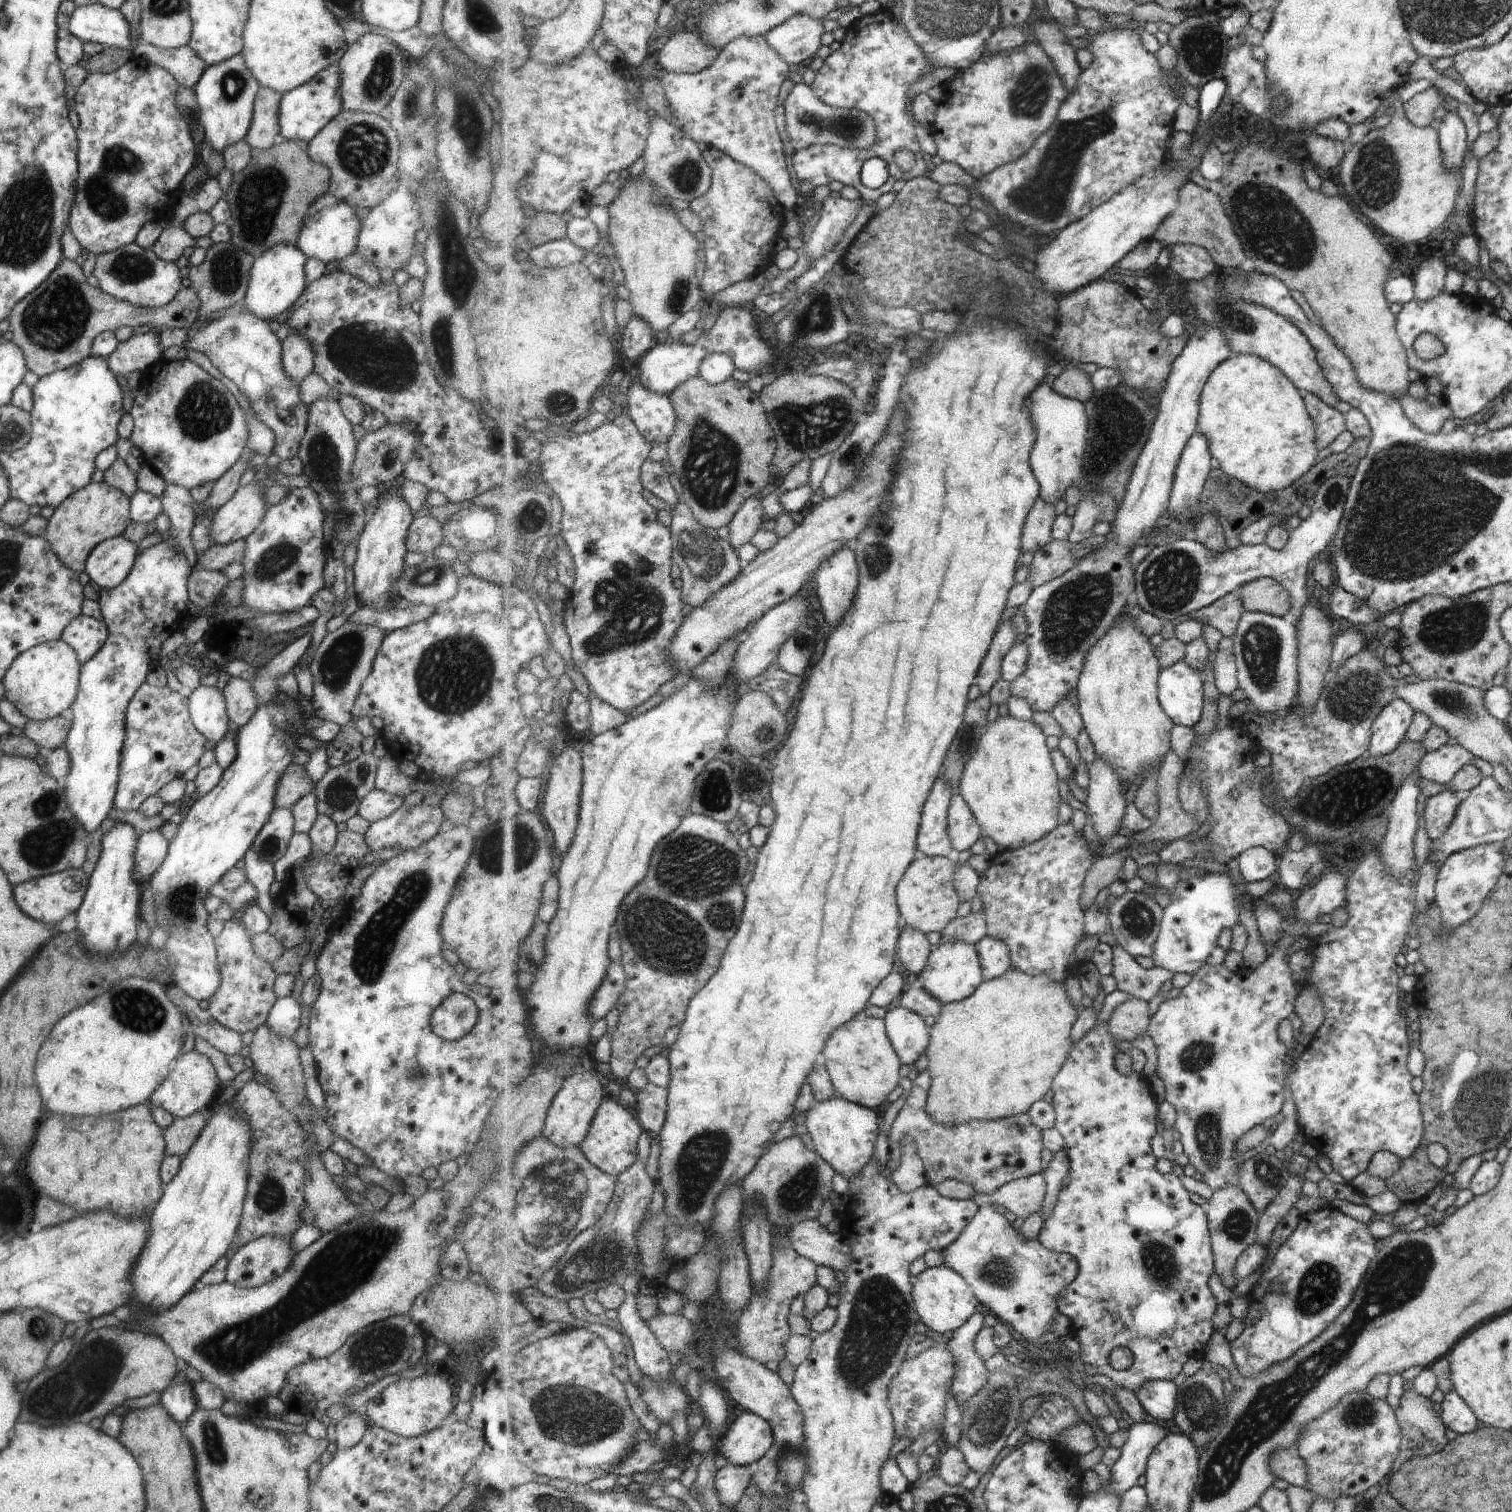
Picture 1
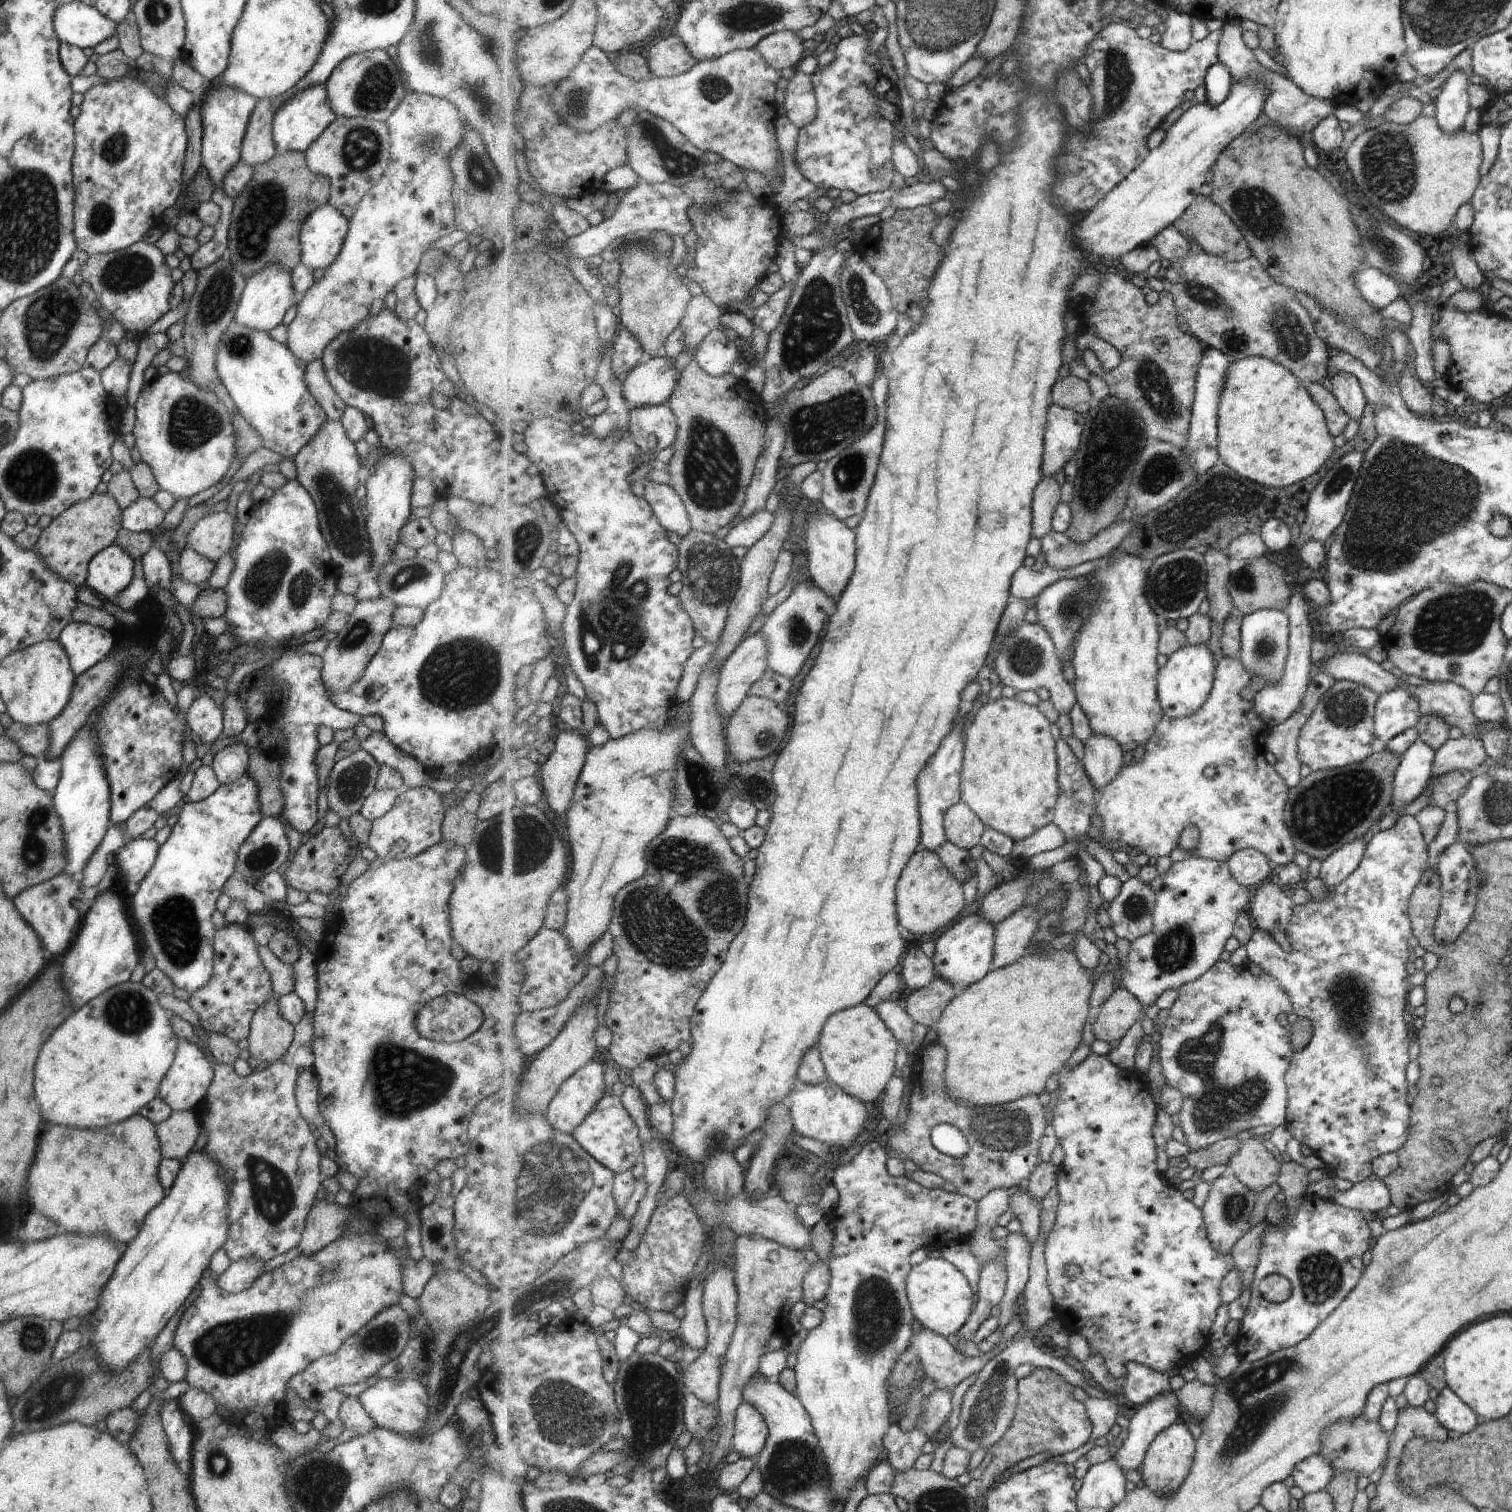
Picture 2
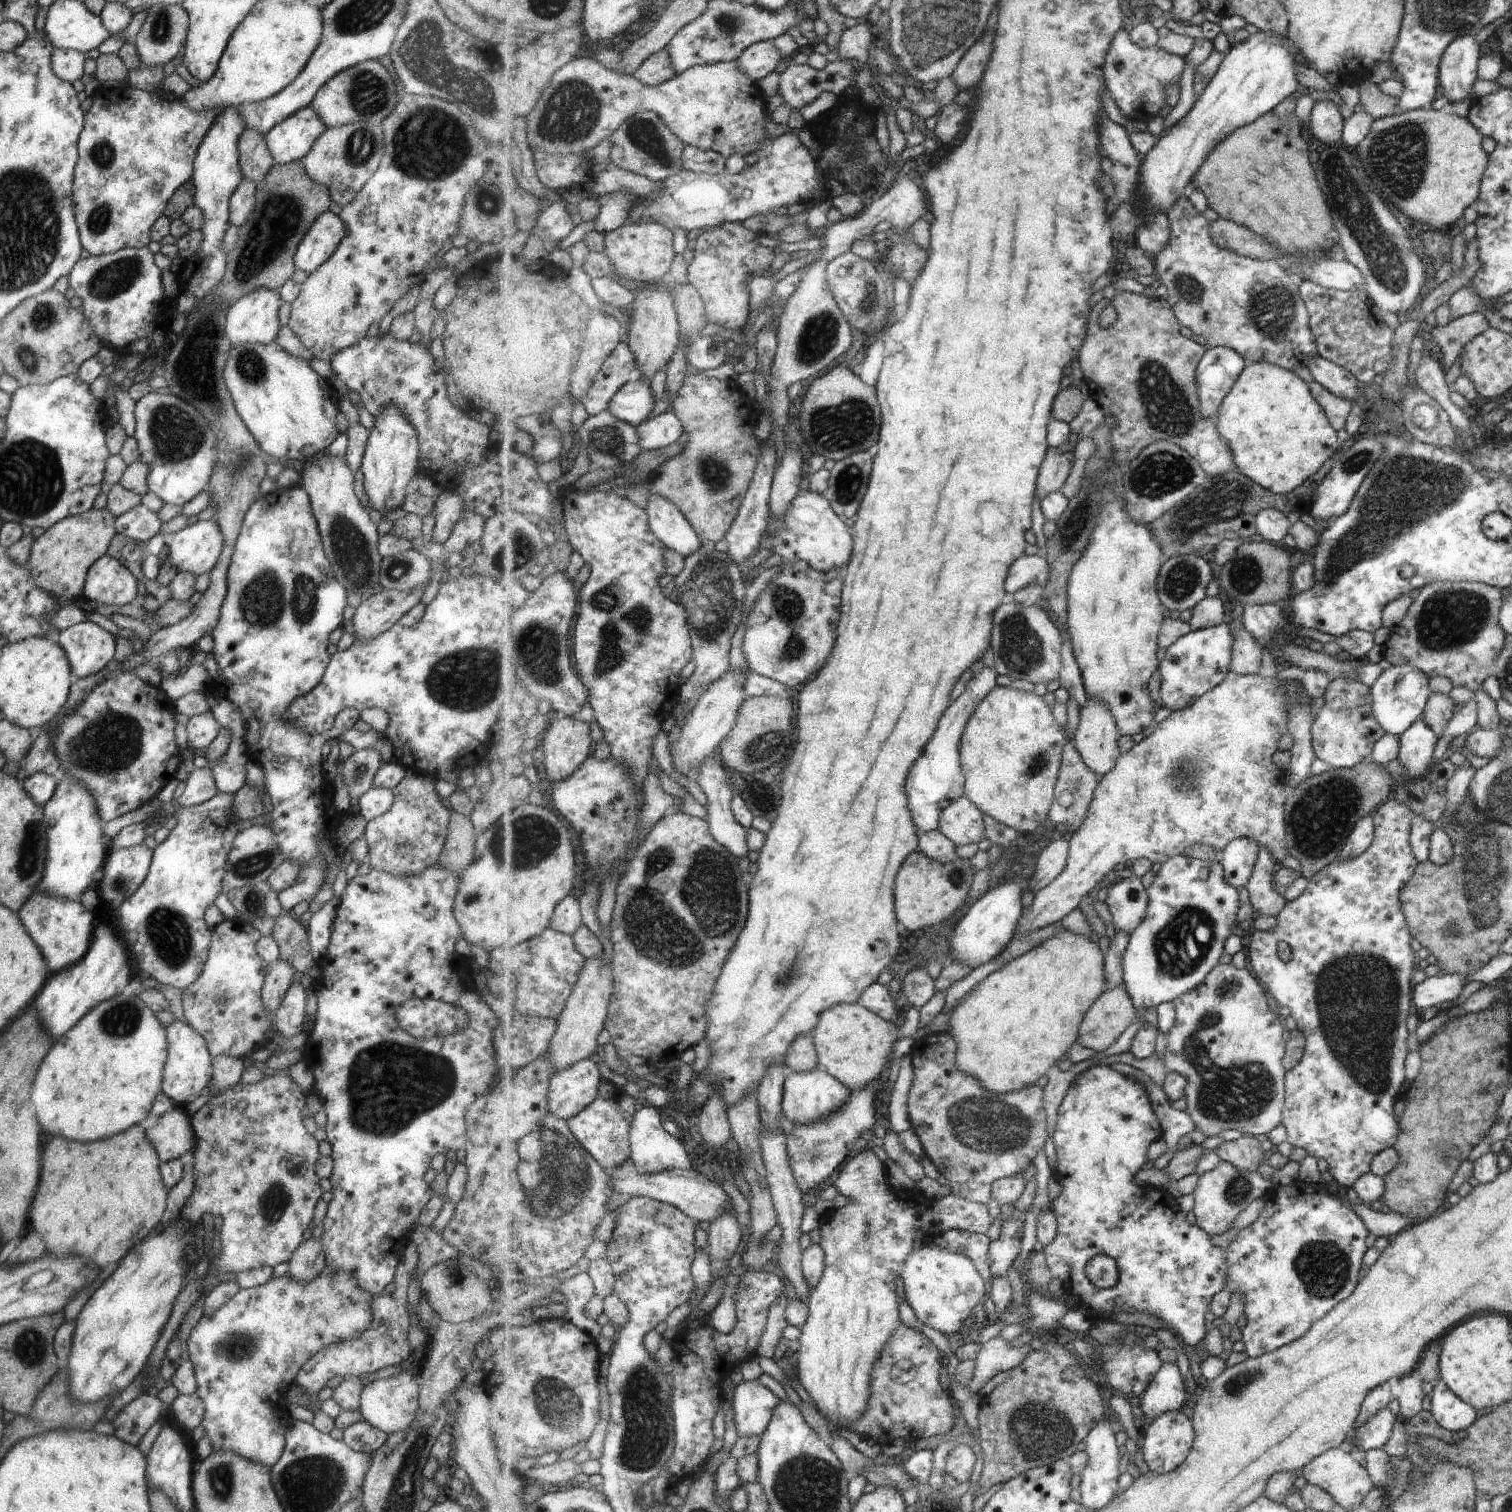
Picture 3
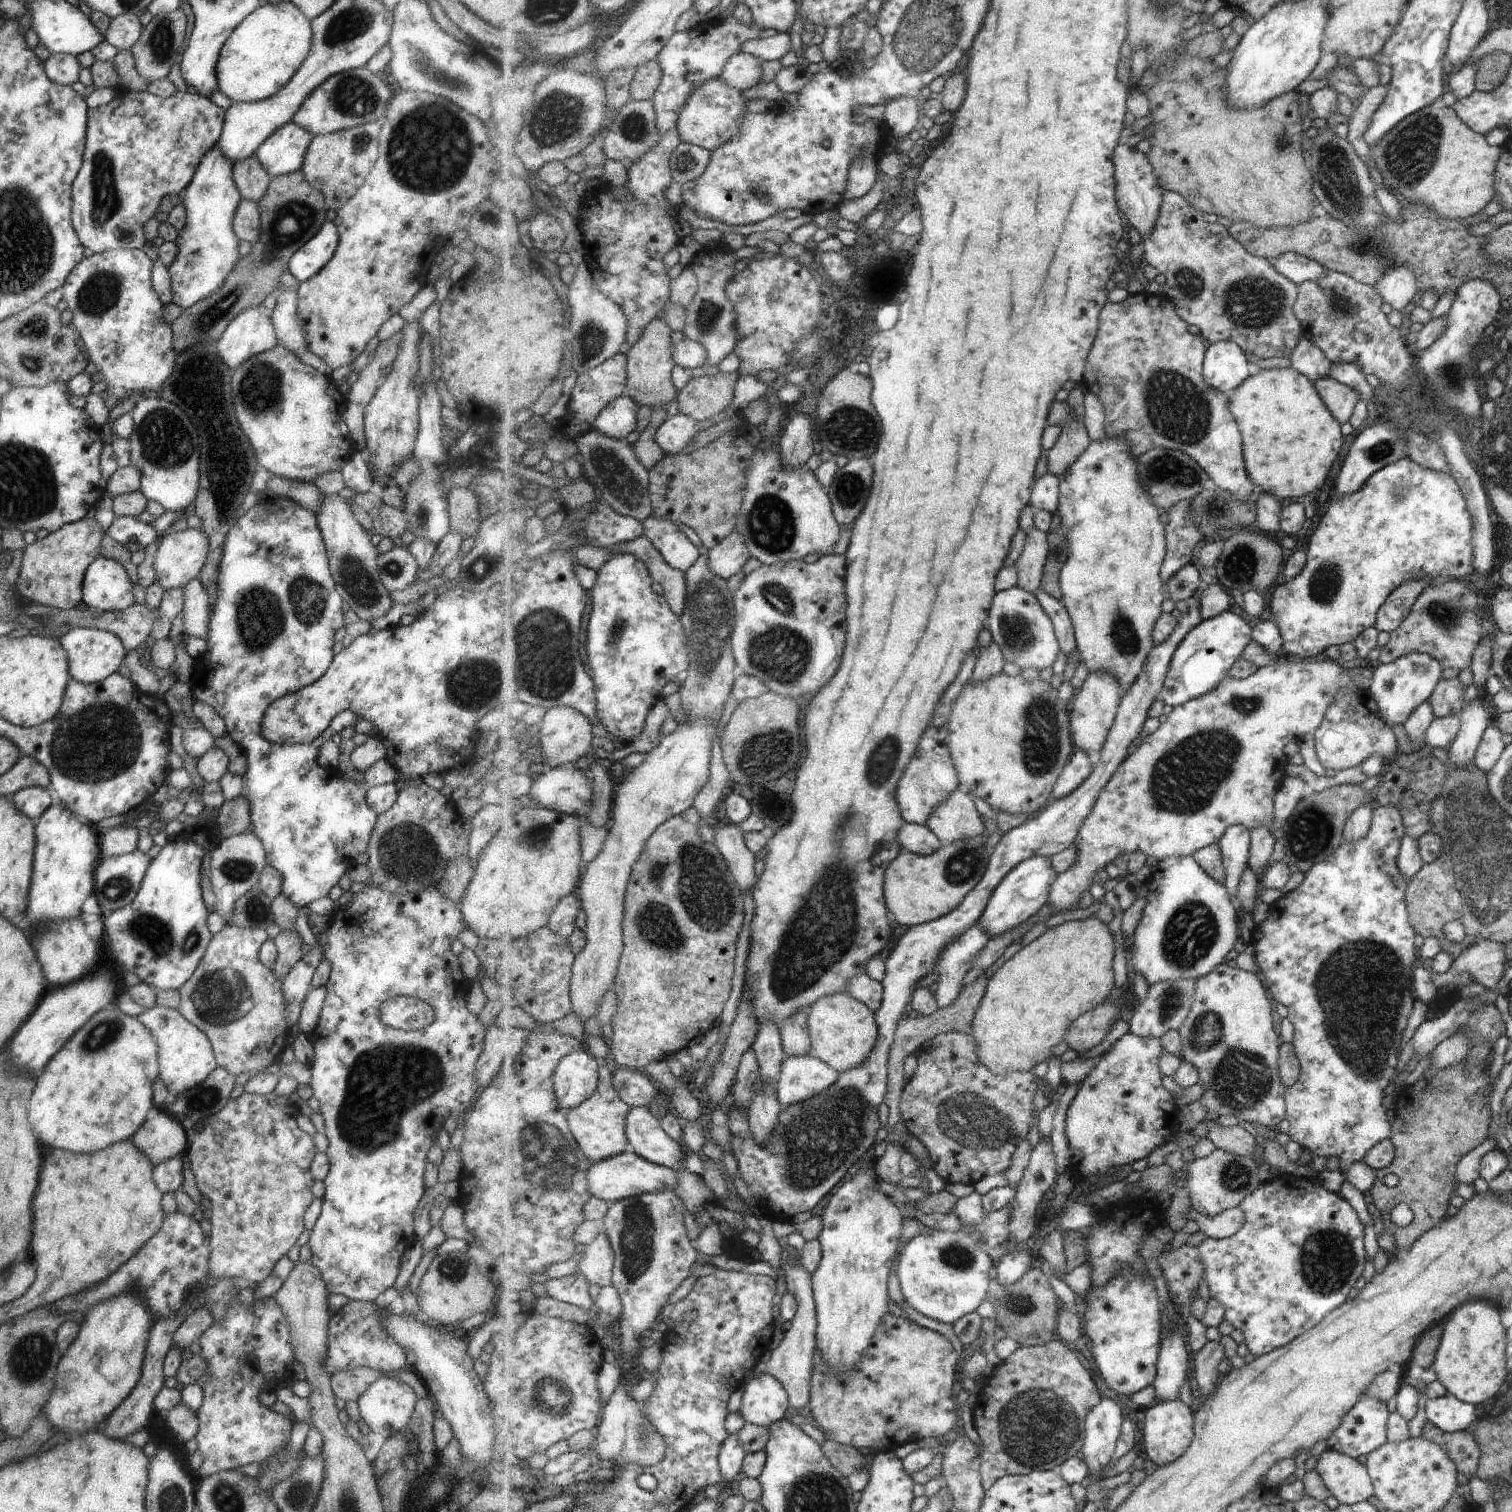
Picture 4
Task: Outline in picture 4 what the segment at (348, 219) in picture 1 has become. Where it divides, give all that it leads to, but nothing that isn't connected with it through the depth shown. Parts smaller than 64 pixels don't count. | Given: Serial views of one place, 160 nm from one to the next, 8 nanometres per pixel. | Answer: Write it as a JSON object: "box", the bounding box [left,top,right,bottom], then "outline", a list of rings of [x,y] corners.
{"box":[284,221,338,283],"outline":[[[324,221],[318,231],[308,238],[284,263],[298,283],[313,276],[333,256],[338,232],[333,221]]]}

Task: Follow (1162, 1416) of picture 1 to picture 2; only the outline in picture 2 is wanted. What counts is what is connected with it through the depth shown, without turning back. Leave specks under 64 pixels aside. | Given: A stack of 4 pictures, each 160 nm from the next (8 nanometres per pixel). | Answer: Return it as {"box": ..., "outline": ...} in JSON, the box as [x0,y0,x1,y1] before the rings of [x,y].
{"box":[1122,1360,1172,1410],"outline":[[[1132,1360],[1125,1362],[1125,1369],[1128,1377],[1122,1384],[1130,1410],[1148,1405],[1157,1397],[1172,1392],[1169,1377],[1163,1373]]]}

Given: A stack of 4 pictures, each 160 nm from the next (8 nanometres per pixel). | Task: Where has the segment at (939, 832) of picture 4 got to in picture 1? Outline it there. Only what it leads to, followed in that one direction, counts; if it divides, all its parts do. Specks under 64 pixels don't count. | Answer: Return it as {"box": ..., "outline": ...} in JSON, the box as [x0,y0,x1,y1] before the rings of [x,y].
{"box":[948,794,984,853],"outline":[[[960,794],[953,798],[948,811],[948,832],[957,853],[969,851],[984,835],[976,815]]]}

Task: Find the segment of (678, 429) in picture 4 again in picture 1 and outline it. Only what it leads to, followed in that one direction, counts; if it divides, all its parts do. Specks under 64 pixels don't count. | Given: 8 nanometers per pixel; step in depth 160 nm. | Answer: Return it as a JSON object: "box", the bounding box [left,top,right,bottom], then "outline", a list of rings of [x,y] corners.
{"box":[620,381,677,446],"outline":[[[637,381],[630,386],[627,396],[620,399],[641,436],[651,446],[668,444],[676,430],[677,416],[667,394],[657,394]]]}

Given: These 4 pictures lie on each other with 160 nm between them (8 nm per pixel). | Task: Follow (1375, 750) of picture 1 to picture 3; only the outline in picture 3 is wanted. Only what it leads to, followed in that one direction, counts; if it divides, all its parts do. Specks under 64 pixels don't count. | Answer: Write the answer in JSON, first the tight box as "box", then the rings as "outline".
{"box":[1369,665,1430,737],"outline":[[[1391,665],[1376,677],[1369,688],[1371,710],[1373,720],[1383,729],[1384,733],[1397,737],[1420,718],[1430,695],[1427,690],[1428,679],[1426,674],[1409,665],[1401,665],[1400,667]]]}

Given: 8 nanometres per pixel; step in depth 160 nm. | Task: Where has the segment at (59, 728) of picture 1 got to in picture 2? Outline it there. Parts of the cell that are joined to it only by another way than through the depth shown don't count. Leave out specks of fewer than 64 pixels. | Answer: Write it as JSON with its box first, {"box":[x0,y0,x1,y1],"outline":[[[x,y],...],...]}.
{"box":[3,721,48,758],"outline":[[[13,721],[7,728],[4,728],[3,734],[8,739],[17,743],[22,754],[33,756],[33,758],[43,758],[48,749],[48,724],[39,723],[31,726]]]}

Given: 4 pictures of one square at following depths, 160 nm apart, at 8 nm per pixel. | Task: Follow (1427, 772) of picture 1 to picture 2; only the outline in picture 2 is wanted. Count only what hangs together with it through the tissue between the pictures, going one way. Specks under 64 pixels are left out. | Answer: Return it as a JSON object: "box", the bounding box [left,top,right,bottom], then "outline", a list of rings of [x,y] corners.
{"box":[1431,737,1486,779],"outline":[[[1459,737],[1447,739],[1434,750],[1431,763],[1431,779],[1444,775],[1447,771],[1465,769],[1475,771],[1485,760],[1486,754],[1479,739]]]}

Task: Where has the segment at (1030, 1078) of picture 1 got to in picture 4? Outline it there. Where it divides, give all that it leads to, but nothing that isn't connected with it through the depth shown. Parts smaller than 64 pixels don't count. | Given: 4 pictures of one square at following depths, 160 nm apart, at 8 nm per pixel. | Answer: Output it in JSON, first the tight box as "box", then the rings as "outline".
{"box":[972,916,1115,1075],"outline":[[[1090,916],[1082,921],[1069,921],[1051,927],[1039,938],[1025,945],[991,974],[985,996],[972,1020],[973,1038],[981,1062],[995,1075],[1027,1072],[1037,1064],[1049,1061],[1053,1048],[1065,1040],[1068,1028],[1082,1014],[1102,1005],[1115,988],[1113,974],[1115,938],[1109,926]]]}

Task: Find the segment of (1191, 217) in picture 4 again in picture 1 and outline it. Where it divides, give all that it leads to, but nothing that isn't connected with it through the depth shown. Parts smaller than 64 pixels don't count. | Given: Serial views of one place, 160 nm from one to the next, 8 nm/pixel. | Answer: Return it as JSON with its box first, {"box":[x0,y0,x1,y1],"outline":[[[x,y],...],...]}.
{"box":[1186,267,1340,409],"outline":[[[1220,267],[1217,272],[1209,274],[1202,281],[1188,282],[1186,290],[1188,301],[1195,308],[1197,317],[1207,326],[1221,328],[1229,340],[1229,348],[1236,355],[1256,355],[1267,360],[1292,380],[1293,387],[1316,395],[1321,402],[1335,409],[1340,400],[1331,384],[1324,378],[1323,368],[1316,360],[1316,351],[1313,350],[1308,339],[1293,326],[1293,322],[1261,304],[1253,304],[1243,298],[1235,300],[1221,288],[1221,284],[1227,282],[1227,278],[1239,276],[1243,271],[1242,267],[1229,269]]]}

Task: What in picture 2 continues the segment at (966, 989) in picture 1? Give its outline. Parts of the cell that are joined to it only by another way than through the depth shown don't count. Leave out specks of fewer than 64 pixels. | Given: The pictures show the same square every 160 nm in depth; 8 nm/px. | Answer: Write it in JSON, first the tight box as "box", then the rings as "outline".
{"box":[933,912,995,987],"outline":[[[976,912],[969,915],[945,931],[936,940],[933,959],[937,978],[949,981],[955,986],[970,987],[983,980],[993,969],[995,929],[986,918]]]}

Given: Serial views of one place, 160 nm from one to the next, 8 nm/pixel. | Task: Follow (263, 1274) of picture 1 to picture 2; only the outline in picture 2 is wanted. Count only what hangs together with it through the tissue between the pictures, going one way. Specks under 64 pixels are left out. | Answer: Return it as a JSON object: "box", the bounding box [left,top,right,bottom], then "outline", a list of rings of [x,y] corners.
{"box":[216,1257,263,1294],"outline":[[[253,1257],[235,1259],[218,1275],[216,1285],[223,1293],[231,1294],[245,1290],[263,1274],[263,1268],[263,1259]]]}

